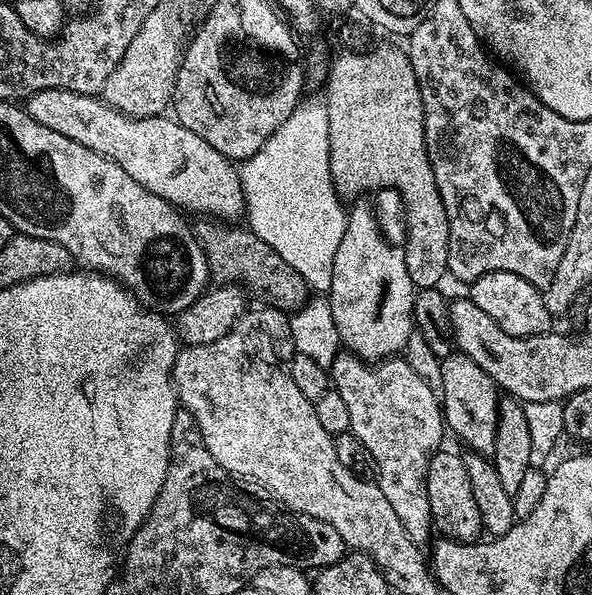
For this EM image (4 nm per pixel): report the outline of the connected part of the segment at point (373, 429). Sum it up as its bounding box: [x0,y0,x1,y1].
[331,352,447,547]

